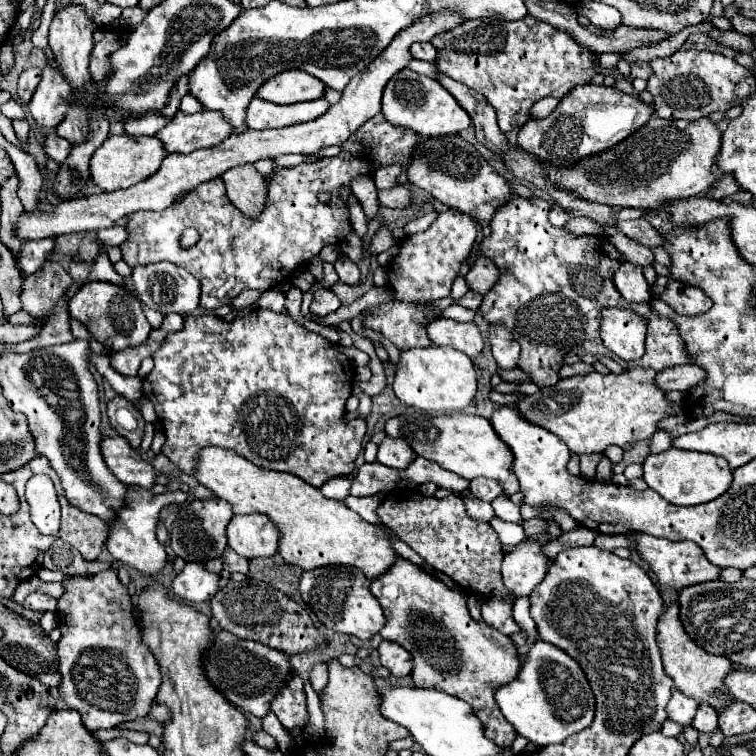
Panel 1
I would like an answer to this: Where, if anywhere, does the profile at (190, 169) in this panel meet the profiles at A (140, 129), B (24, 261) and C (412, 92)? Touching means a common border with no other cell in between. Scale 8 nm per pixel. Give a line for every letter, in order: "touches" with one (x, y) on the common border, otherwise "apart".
A: apart
B: touches (39, 239)
C: touches (385, 86)

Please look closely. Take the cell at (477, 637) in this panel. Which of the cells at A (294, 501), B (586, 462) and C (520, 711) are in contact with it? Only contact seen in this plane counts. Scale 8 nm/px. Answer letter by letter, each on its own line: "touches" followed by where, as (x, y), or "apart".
A: touches (386, 569)
B: apart
C: touches (497, 702)

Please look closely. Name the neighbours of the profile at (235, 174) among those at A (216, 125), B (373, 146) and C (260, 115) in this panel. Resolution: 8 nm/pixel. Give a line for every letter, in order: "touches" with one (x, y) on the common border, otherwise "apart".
A: apart
B: touches (235, 204)
C: apart

